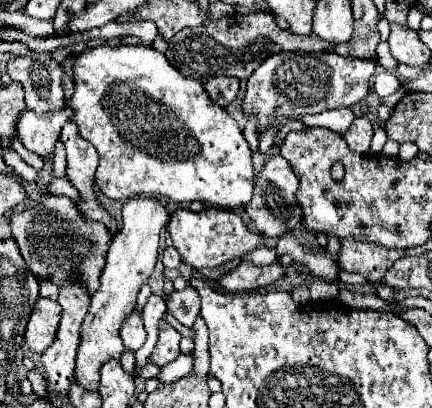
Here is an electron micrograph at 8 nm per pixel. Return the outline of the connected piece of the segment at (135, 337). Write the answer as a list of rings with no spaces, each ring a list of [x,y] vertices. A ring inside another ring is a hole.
[[[133,308],[131,314],[127,314],[127,318],[123,320],[121,324],[121,330],[119,330],[121,338],[123,338],[123,344],[127,350],[133,350],[137,352],[145,340],[147,340],[147,334],[145,334],[145,328],[143,328],[143,320],[141,320],[141,310]]]

